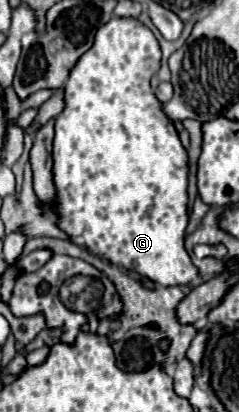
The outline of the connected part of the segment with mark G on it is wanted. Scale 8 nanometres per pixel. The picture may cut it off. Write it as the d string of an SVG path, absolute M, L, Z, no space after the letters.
M114 17L110 19L106 25L102 25L96 33L96 43L94 47L84 53L76 67L70 71L70 79L64 87L64 101L66 101L66 109L56 117L56 135L54 135L54 183L58 189L58 227L62 231L66 231L70 235L70 241L86 247L90 253L100 255L104 259L108 259L112 265L120 265L128 271L134 271L146 279L152 279L158 285L164 287L176 287L176 285L190 285L194 281L200 279L198 275L198 267L190 261L190 255L184 249L184 229L188 223L188 213L186 213L186 187L188 187L188 153L182 147L178 133L172 125L172 121L166 117L166 113L162 111L162 103L154 97L152 87L150 87L150 79L152 75L158 71L160 67L160 45L156 41L156 37L152 35L150 29L146 29L138 19L120 19Z

